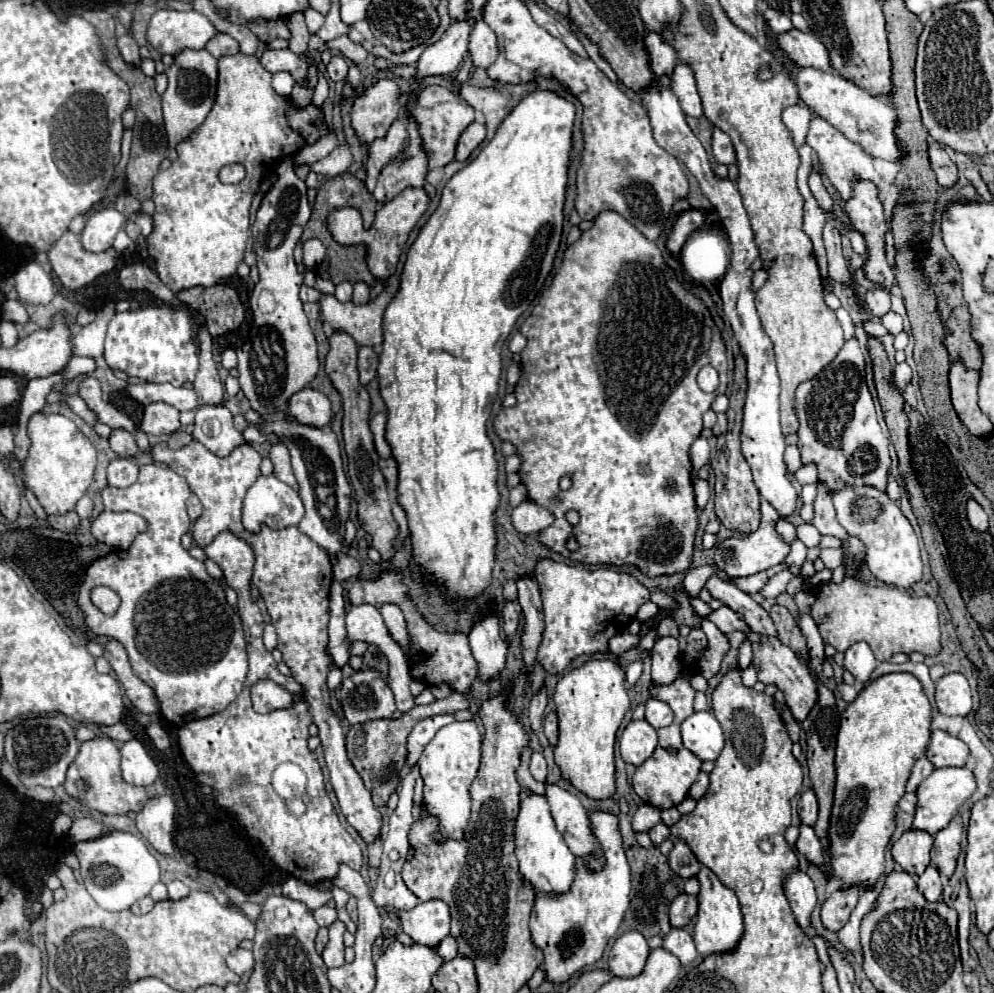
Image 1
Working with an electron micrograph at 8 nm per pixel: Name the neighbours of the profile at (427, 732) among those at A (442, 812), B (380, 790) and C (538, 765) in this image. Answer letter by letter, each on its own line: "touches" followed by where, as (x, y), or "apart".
A: touches (432, 738)
B: touches (412, 729)
C: apart

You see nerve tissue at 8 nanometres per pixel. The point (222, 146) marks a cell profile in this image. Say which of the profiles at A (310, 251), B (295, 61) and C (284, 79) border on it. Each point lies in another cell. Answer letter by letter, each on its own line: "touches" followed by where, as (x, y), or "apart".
A: apart
B: touches (264, 67)
C: touches (274, 89)

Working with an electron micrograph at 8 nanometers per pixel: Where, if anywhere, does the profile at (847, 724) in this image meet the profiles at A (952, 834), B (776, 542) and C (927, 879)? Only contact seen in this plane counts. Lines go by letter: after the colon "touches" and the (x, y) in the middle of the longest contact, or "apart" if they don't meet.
A: apart
B: apart
C: apart

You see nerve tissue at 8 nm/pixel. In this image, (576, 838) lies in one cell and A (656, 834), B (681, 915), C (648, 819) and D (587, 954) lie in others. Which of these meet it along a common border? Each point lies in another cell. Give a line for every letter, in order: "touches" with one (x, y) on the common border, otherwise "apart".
A: apart
B: apart
C: apart
D: touches (598, 844)

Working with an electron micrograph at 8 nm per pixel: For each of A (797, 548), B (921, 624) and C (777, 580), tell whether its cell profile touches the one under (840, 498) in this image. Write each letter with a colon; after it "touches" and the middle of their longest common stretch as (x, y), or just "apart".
A: apart
B: touches (891, 585)
C: apart

